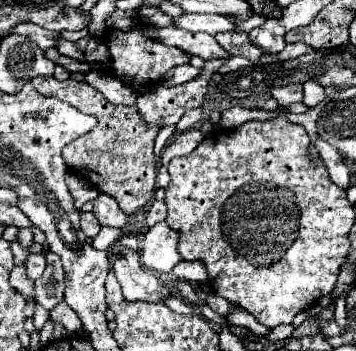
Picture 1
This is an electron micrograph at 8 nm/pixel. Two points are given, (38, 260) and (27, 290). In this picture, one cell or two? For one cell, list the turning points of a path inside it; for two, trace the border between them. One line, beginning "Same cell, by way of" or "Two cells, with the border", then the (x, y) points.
Two cells, with the border (25, 264), (27, 277), (30, 280), (35, 281)

